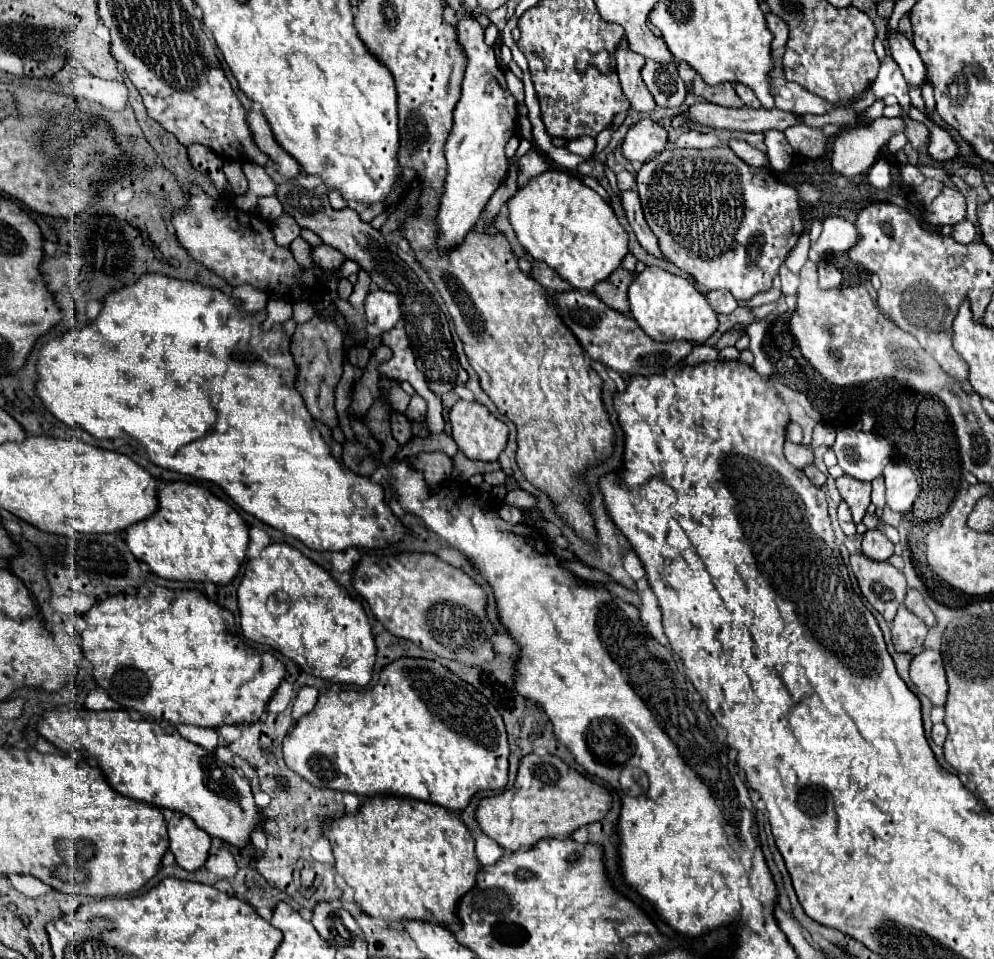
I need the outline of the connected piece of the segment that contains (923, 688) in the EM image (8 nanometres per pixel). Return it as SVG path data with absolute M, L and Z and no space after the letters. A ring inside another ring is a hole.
M924 649L914 655L910 665L910 679L918 687L918 691L932 701L934 707L942 707L946 703L948 683L942 655L938 651Z

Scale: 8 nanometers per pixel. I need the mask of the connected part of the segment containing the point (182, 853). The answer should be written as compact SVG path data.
M172 813L168 821L170 851L176 855L176 863L188 871L196 871L204 865L210 851L210 835L202 831L188 815Z

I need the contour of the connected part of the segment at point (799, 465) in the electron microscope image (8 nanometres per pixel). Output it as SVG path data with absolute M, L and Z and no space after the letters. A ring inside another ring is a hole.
M786 441L784 455L796 469L804 469L806 465L814 463L814 445L794 445L792 441Z

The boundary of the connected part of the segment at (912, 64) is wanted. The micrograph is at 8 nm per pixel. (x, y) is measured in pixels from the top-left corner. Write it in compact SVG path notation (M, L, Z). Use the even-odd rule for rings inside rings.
M896 31L888 35L888 47L892 51L894 61L900 65L906 83L910 87L922 87L926 79L926 67L914 45L900 31Z

